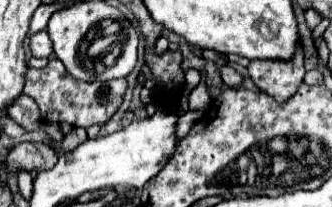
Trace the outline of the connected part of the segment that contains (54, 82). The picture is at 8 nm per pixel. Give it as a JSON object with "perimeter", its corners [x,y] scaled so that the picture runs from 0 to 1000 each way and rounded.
{"perimeter":[[[160,285],[130,333],[93,333],[93,324],[81,333],[69,449],[105,478],[105,498],[123,527],[130,585],[214,594],[226,614],[262,623],[286,594],[310,604],[358,527],[377,430],[383,430],[377,382],[340,382],[340,391],[322,391],[316,411],[304,391],[280,391],[280,401],[232,391],[202,353],[196,314],[178,285]]]}

